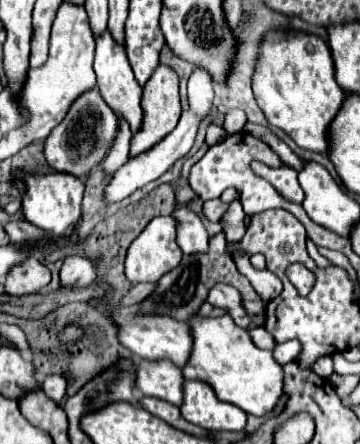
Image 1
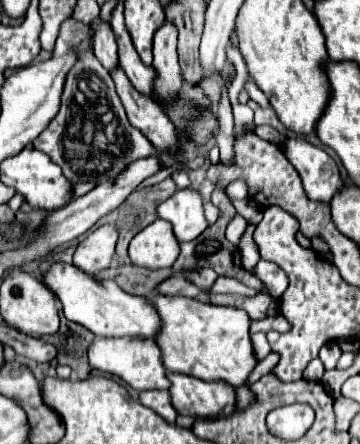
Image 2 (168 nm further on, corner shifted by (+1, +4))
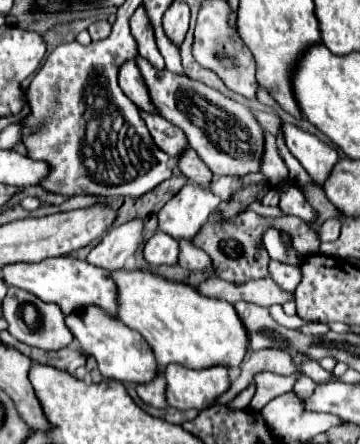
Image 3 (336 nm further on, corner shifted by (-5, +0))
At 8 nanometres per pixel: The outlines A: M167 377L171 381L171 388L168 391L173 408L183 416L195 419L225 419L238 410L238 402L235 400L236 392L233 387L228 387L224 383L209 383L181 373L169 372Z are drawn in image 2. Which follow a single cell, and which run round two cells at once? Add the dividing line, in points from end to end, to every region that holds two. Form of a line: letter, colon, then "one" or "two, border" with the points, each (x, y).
A: one

